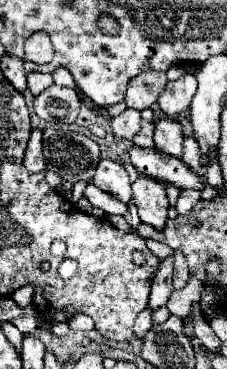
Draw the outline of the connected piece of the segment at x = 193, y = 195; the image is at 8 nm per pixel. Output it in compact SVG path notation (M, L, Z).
M183 190L181 196L179 196L179 200L177 200L177 206L175 206L177 212L179 212L181 216L187 214L187 212L199 202L199 194L201 194L201 192L195 192L195 190L187 190L187 192Z

